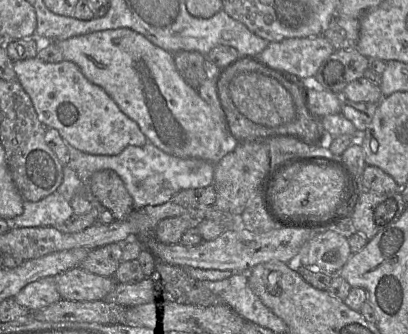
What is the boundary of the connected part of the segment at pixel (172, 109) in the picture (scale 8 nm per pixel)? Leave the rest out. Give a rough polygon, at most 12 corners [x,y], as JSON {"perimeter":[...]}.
{"perimeter":[[129,28],[53,42],[179,158],[237,143],[173,53]]}

